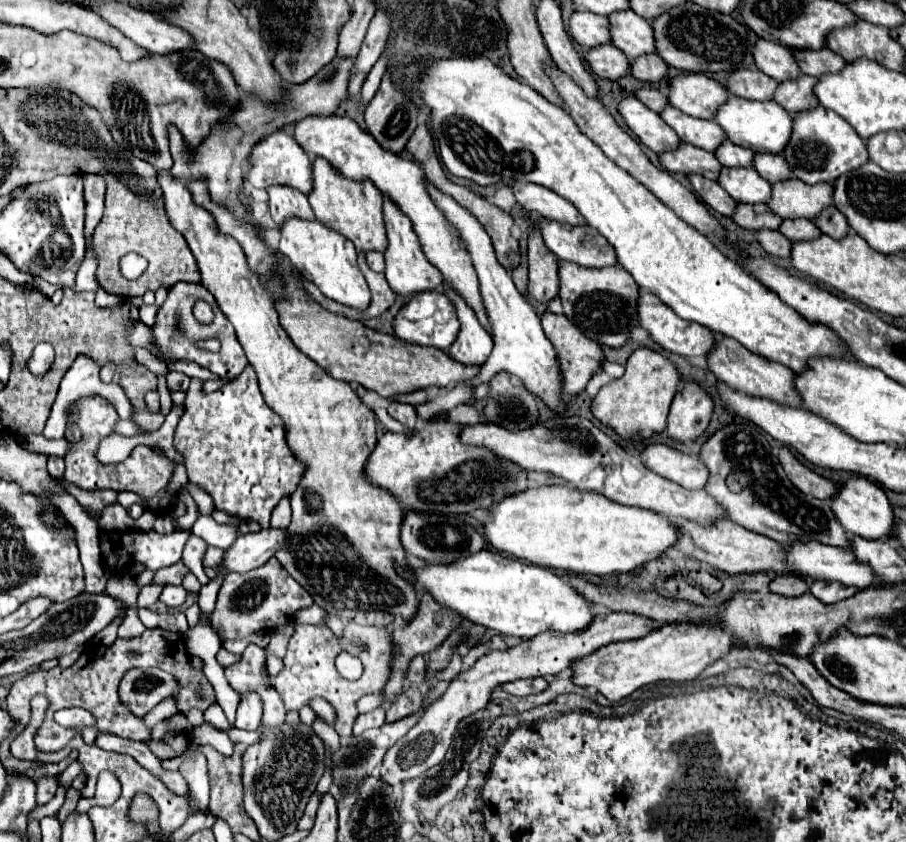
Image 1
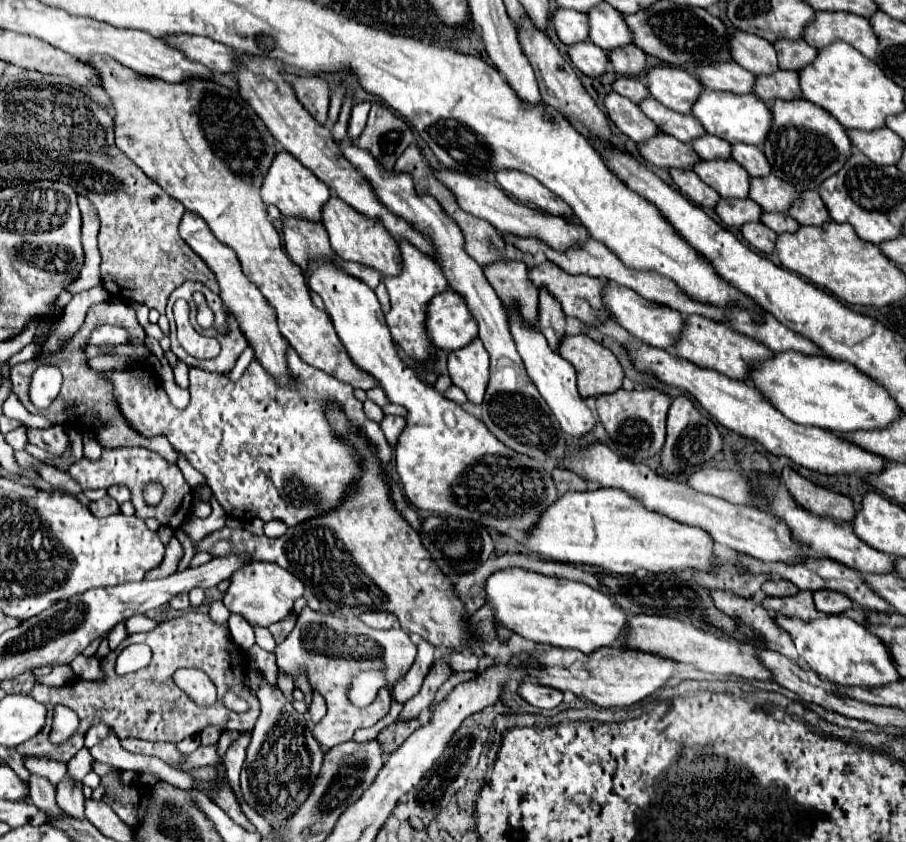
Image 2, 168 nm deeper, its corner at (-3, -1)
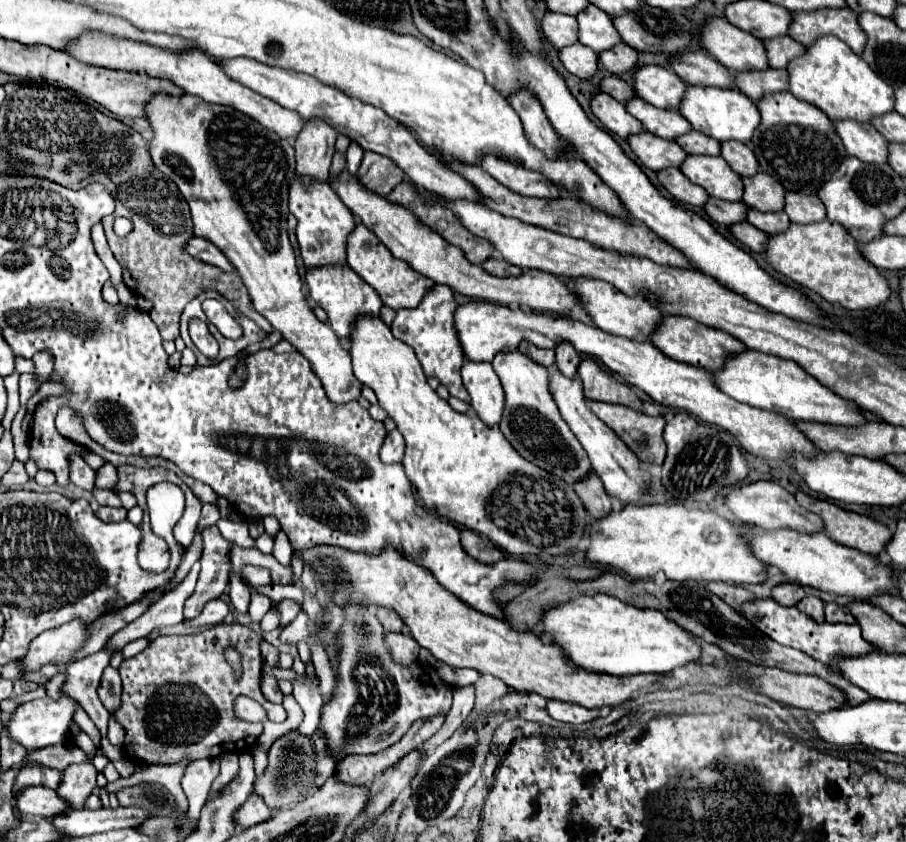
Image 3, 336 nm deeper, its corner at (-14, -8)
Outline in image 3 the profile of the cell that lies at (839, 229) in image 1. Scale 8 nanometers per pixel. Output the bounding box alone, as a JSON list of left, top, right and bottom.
[784,192,826,224]

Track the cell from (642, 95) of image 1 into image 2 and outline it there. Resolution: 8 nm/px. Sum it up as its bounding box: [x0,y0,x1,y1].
[611,77,649,103]

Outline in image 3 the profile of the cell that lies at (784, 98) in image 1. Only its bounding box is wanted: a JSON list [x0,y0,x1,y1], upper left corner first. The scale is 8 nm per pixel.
[736,68,788,102]

